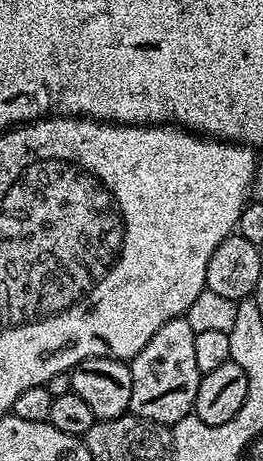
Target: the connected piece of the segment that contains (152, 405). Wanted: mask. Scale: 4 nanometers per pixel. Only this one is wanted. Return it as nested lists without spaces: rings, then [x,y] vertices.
[[[186,316],[173,319],[141,347],[137,356],[129,364],[133,375],[133,395],[130,412],[145,420],[173,427],[181,419],[192,416],[200,371],[193,347],[196,333],[187,322]]]

